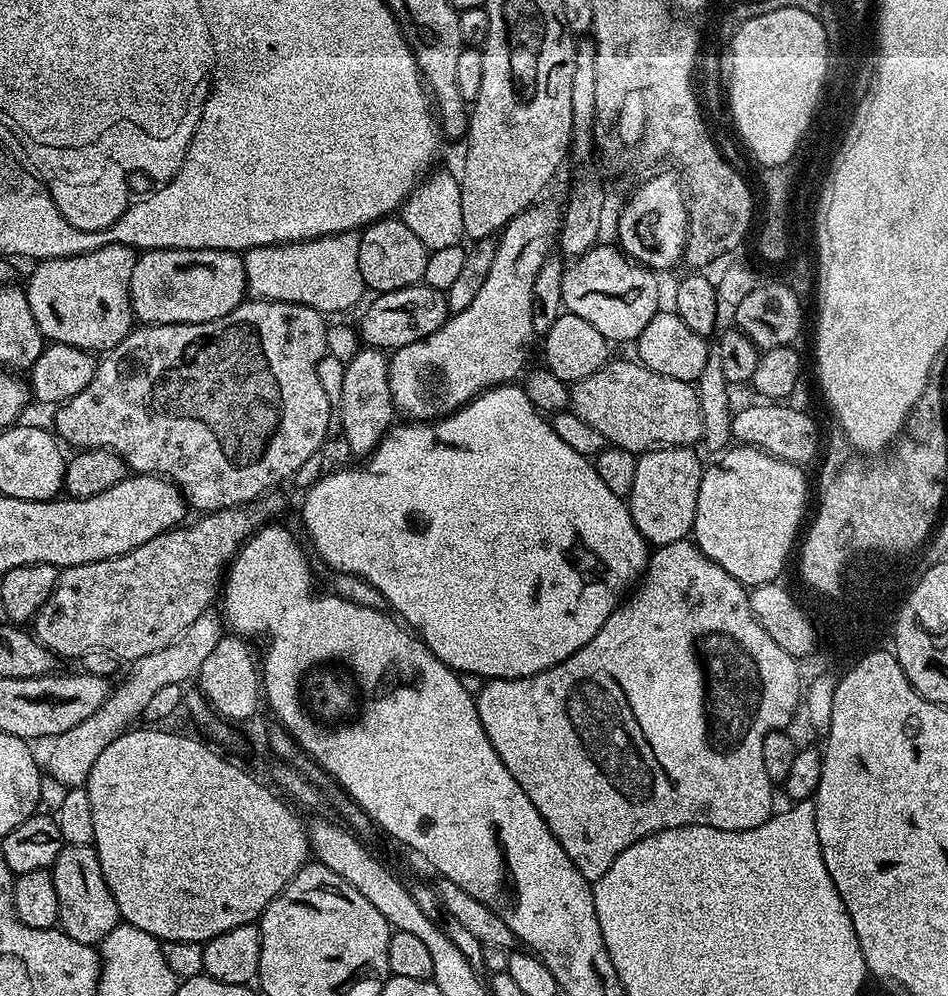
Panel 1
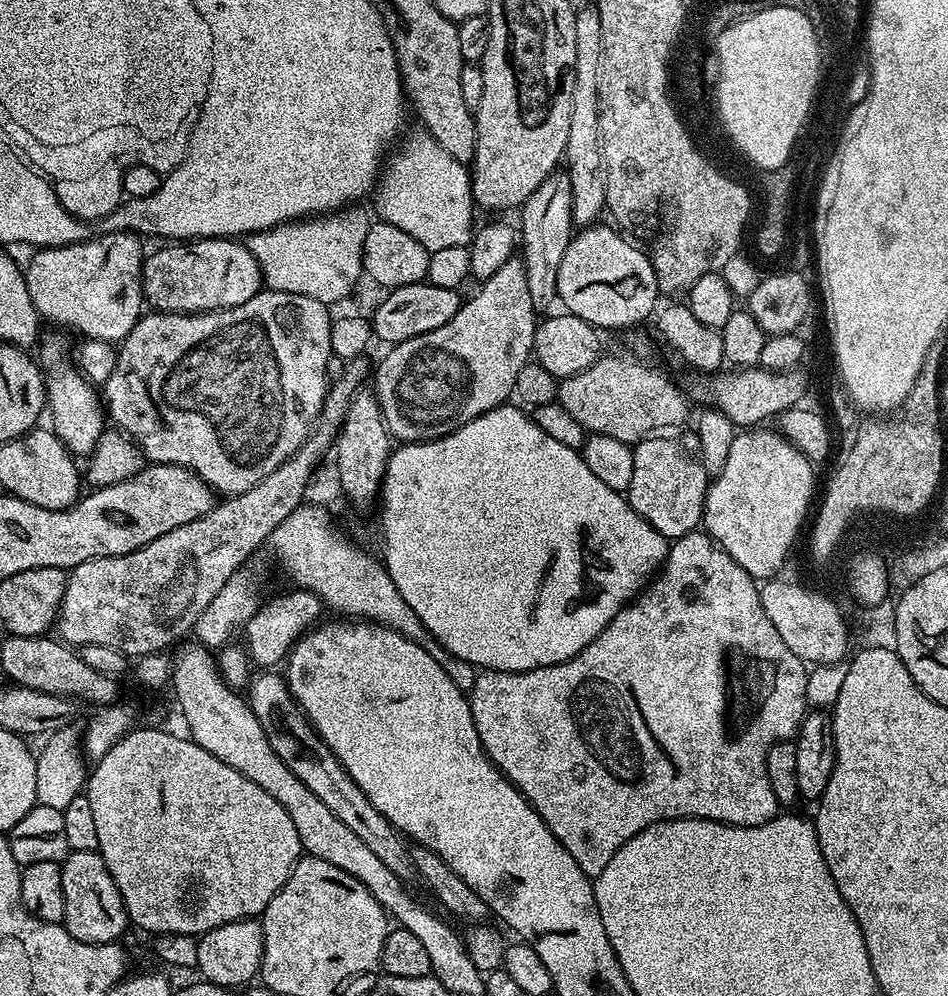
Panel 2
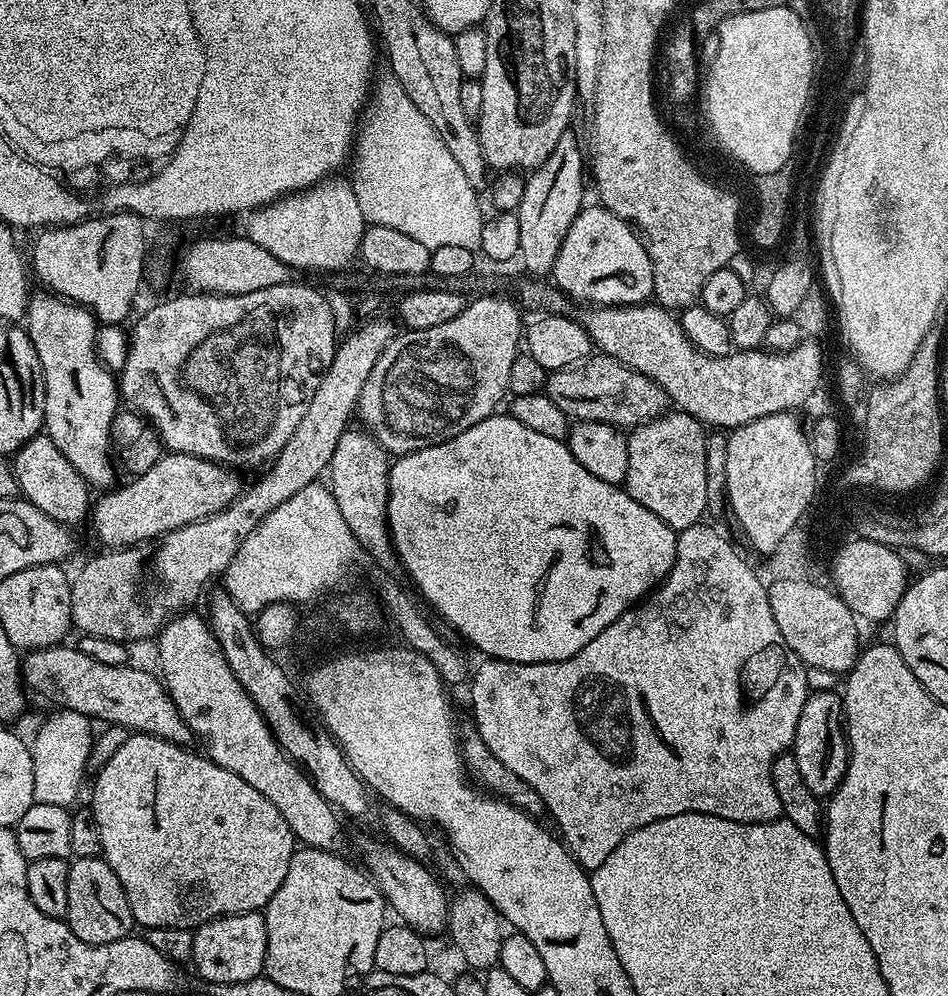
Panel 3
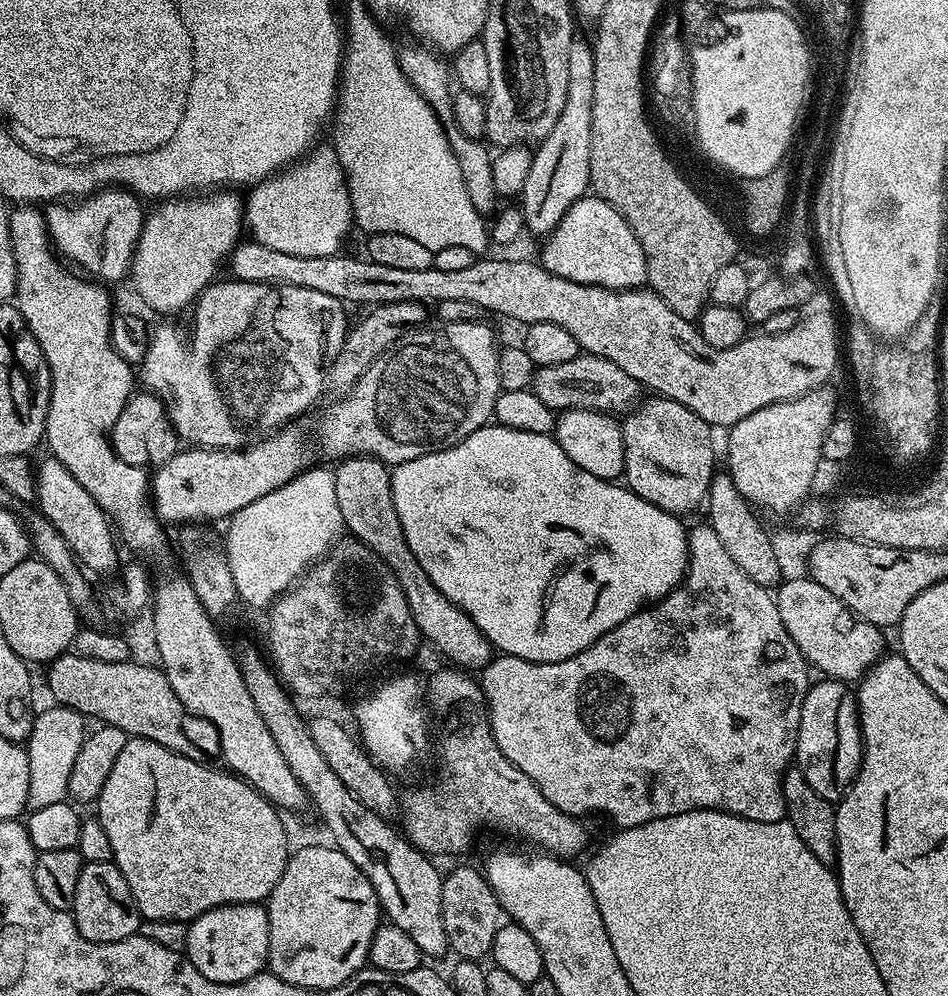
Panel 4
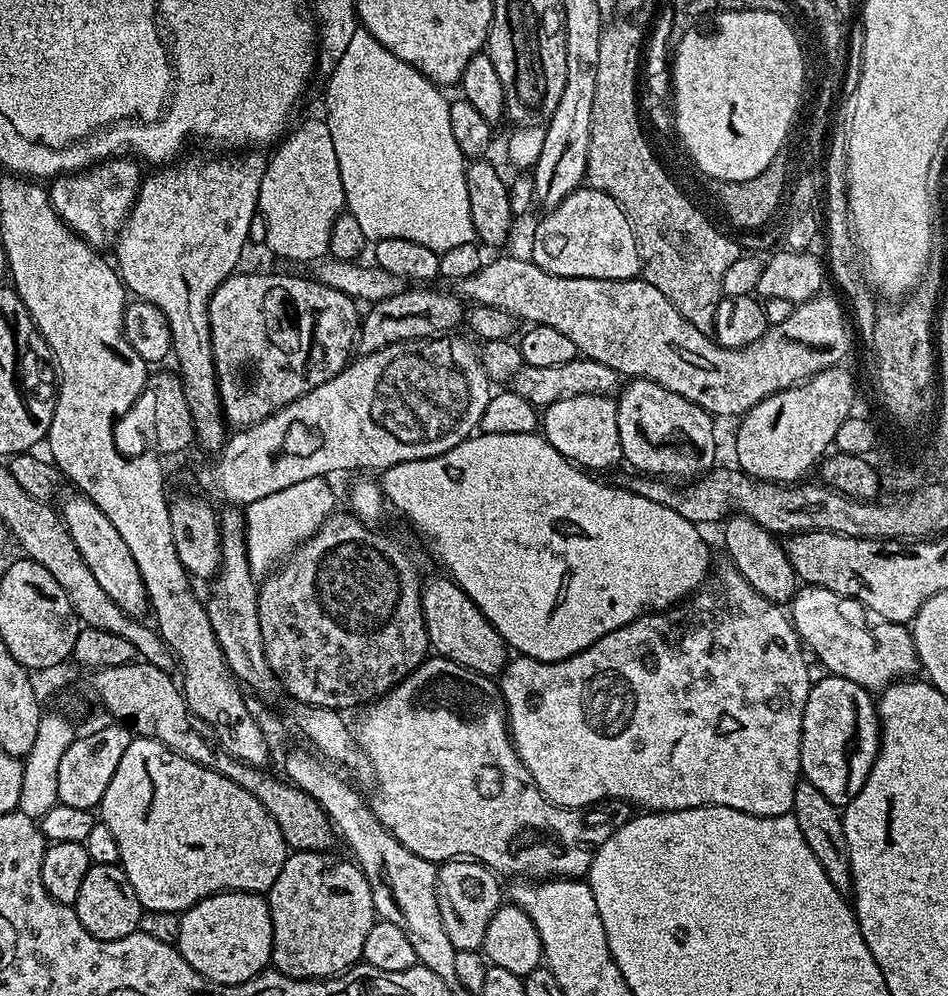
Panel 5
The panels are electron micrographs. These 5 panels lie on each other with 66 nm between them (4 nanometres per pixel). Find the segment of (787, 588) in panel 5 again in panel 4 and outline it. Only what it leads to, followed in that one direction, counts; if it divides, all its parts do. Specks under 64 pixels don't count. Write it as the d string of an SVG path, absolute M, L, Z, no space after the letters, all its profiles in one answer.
M726 470L713 473L711 485L708 488L707 508L710 514L708 523L721 539L726 554L733 558L758 585L773 587L781 579L781 574L774 552L772 552L771 535L762 528L759 520L754 516L755 511L738 491L732 476Z

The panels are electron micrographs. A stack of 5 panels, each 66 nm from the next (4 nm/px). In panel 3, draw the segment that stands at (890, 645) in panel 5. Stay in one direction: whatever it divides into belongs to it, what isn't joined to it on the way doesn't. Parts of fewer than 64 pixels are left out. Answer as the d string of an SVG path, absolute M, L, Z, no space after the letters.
M772 580L767 585L770 610L774 610L774 622L782 630L782 638L798 654L809 669L821 668L824 672L846 674L854 666L862 651L860 632L856 629L857 617L843 604L831 587L812 585L810 582Z

